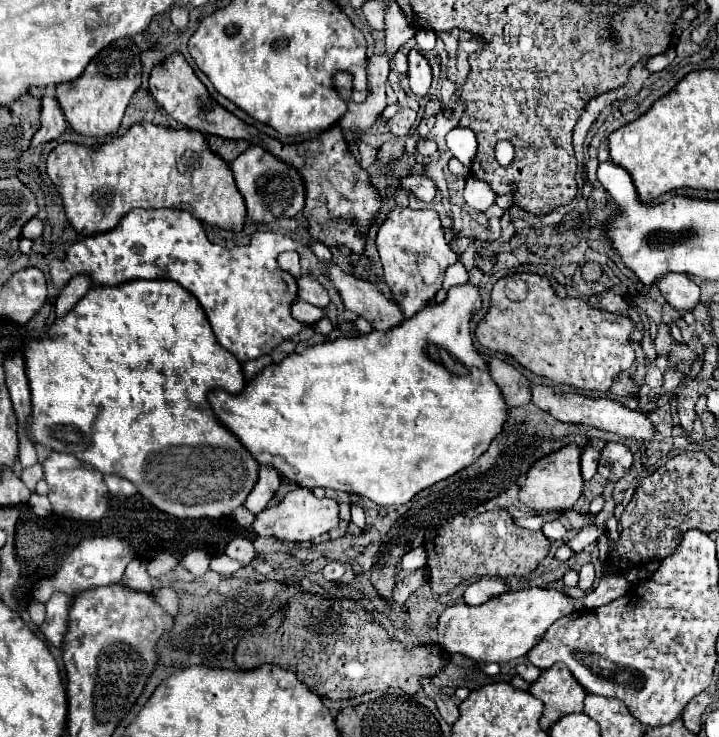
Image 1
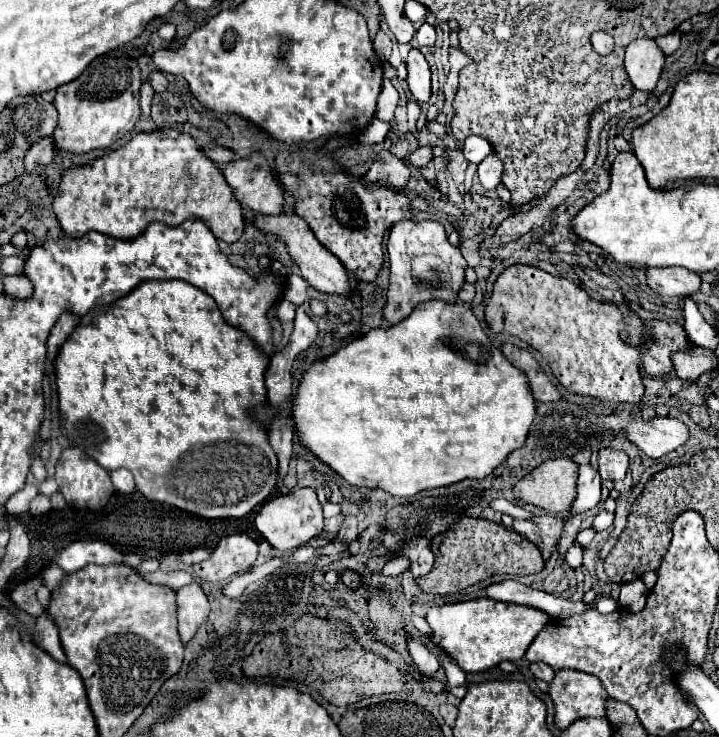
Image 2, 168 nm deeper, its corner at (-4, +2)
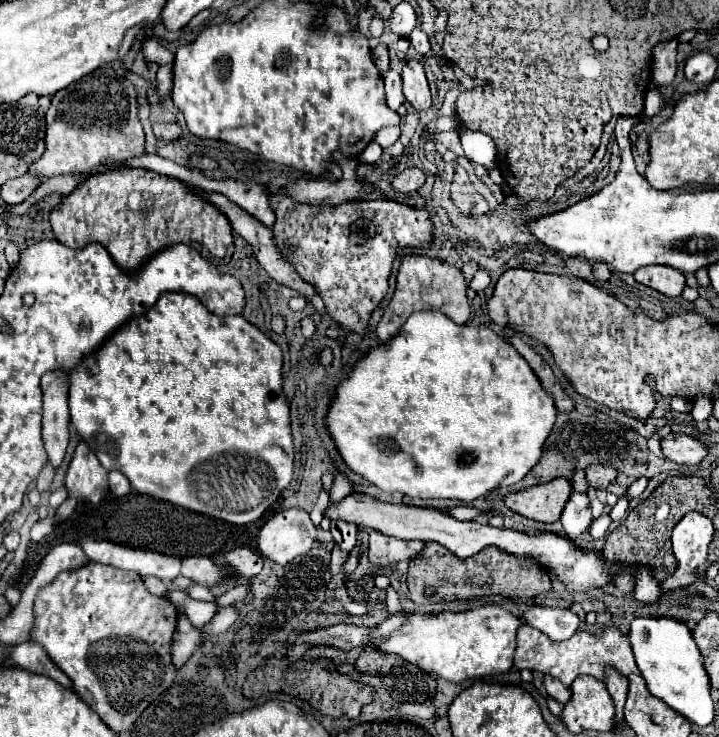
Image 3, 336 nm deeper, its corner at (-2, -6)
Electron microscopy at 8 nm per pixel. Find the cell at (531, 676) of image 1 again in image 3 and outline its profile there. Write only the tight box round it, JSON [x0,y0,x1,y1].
[543,674,571,704]

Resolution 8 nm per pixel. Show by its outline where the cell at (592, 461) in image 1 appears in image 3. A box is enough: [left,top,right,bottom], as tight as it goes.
[561,492,593,542]

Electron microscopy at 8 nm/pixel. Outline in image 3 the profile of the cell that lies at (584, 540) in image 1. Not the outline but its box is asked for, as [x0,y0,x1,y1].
[609,496,629,522]

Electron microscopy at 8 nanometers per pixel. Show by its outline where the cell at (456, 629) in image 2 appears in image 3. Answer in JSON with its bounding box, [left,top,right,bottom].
[287,606,521,682]

